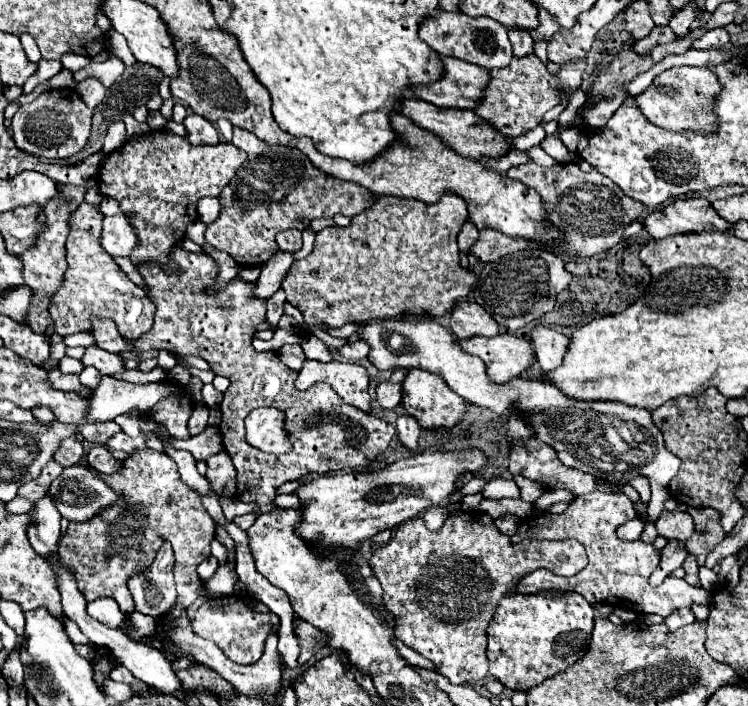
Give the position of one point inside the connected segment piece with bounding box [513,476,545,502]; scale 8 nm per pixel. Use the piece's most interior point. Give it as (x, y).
(530, 491)

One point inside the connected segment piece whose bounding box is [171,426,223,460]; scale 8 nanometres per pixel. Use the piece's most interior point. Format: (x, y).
(207, 443)

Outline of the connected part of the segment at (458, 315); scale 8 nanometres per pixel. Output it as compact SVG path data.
M461 300L451 312L451 328L459 338L471 336L495 336L499 326L493 316L477 302Z

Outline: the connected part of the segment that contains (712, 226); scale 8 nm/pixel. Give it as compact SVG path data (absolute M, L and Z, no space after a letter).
M681 198L669 206L657 208L645 218L645 228L653 238L667 238L683 232L725 232L731 228L723 220L709 200L705 198Z

